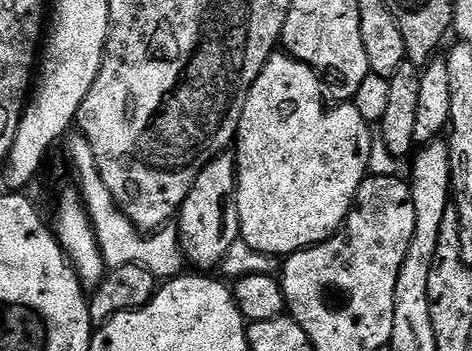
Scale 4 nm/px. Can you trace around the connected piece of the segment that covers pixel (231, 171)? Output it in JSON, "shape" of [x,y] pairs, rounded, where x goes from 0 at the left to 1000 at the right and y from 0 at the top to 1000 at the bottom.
{"shape":[[[475,436],[460,444],[409,516],[400,561],[392,561],[388,590],[375,615],[379,698],[388,709],[388,735],[413,766],[462,764],[485,709],[506,681],[506,610],[498,570],[502,479],[496,439]]]}

